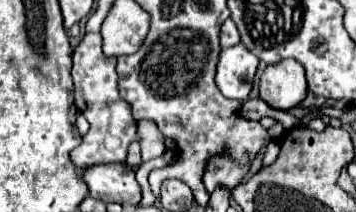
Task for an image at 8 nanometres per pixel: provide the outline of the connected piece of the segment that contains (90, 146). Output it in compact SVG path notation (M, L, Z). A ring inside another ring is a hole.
M88 33L82 37L78 47L74 49L74 99L80 113L90 121L90 131L82 137L82 145L72 151L72 161L78 169L90 169L92 165L106 163L122 163L126 159L128 145L138 139L136 121L128 109L128 103L118 93L118 73L116 59L106 57L102 53L102 37L96 33Z

